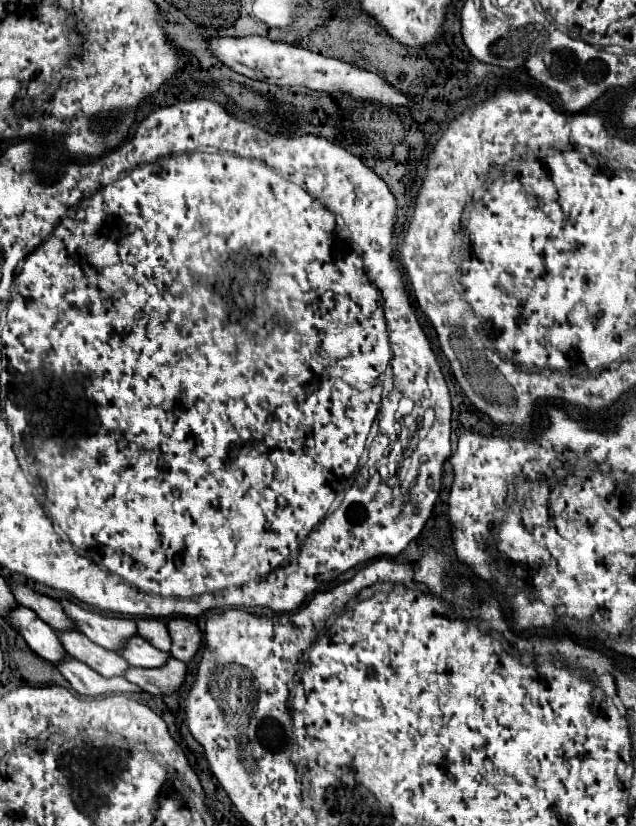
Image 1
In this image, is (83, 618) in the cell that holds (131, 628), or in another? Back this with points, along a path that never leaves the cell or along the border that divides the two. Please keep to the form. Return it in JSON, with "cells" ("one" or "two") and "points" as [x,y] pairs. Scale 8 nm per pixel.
{"cells":"one","points":[[107,622]]}

